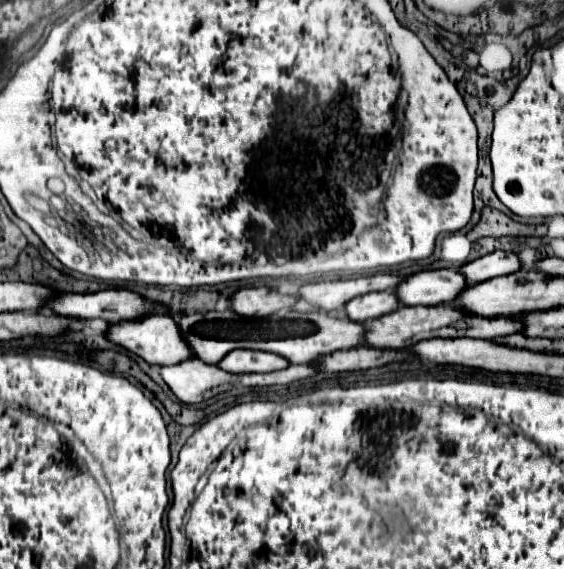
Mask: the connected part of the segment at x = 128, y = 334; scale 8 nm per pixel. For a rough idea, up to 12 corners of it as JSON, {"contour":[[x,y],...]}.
{"contour":[[170,314],[110,324],[112,344],[148,364],[192,358]]}

